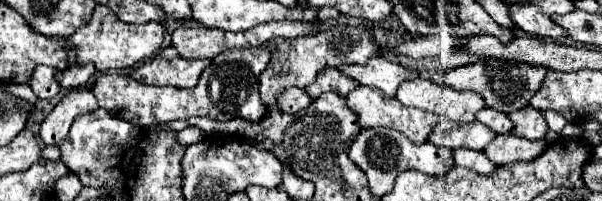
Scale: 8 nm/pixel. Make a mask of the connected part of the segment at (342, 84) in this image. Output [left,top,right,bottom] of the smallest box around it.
[306,68,360,100]

